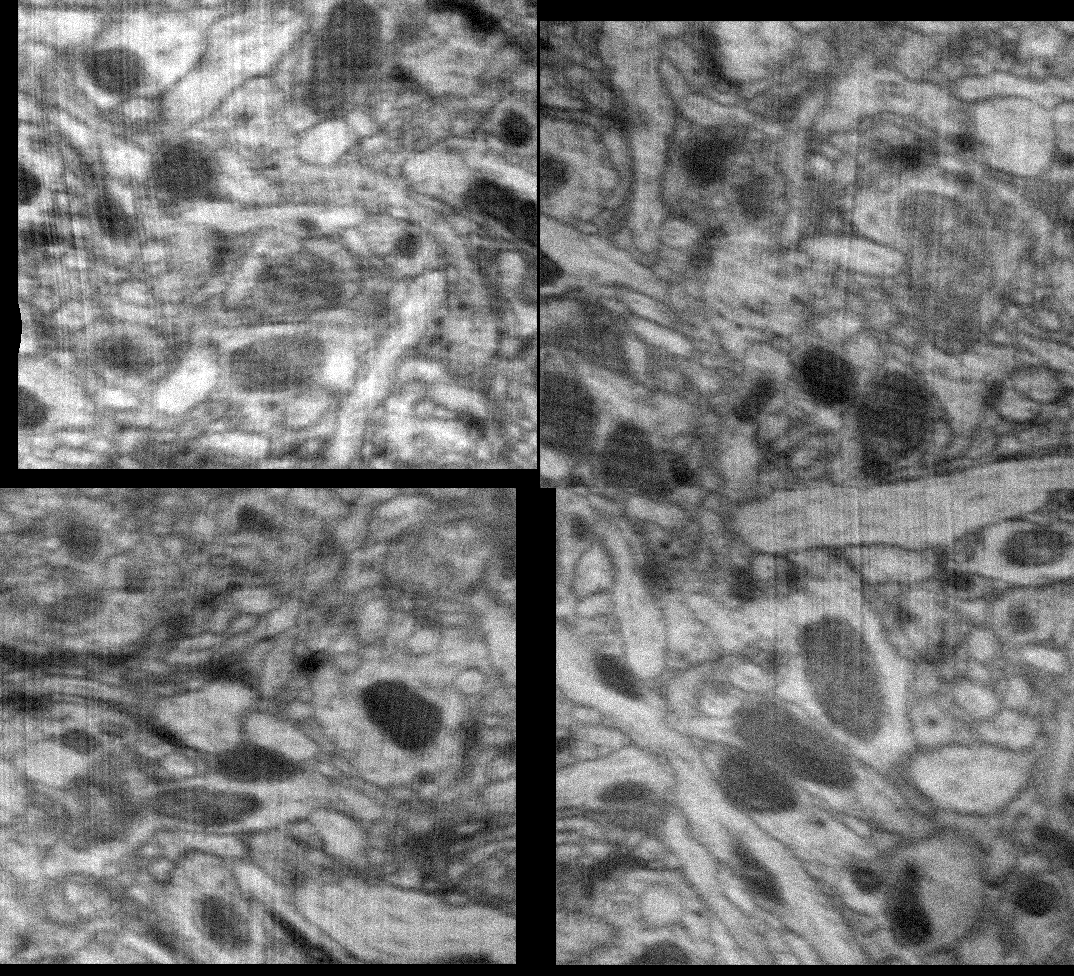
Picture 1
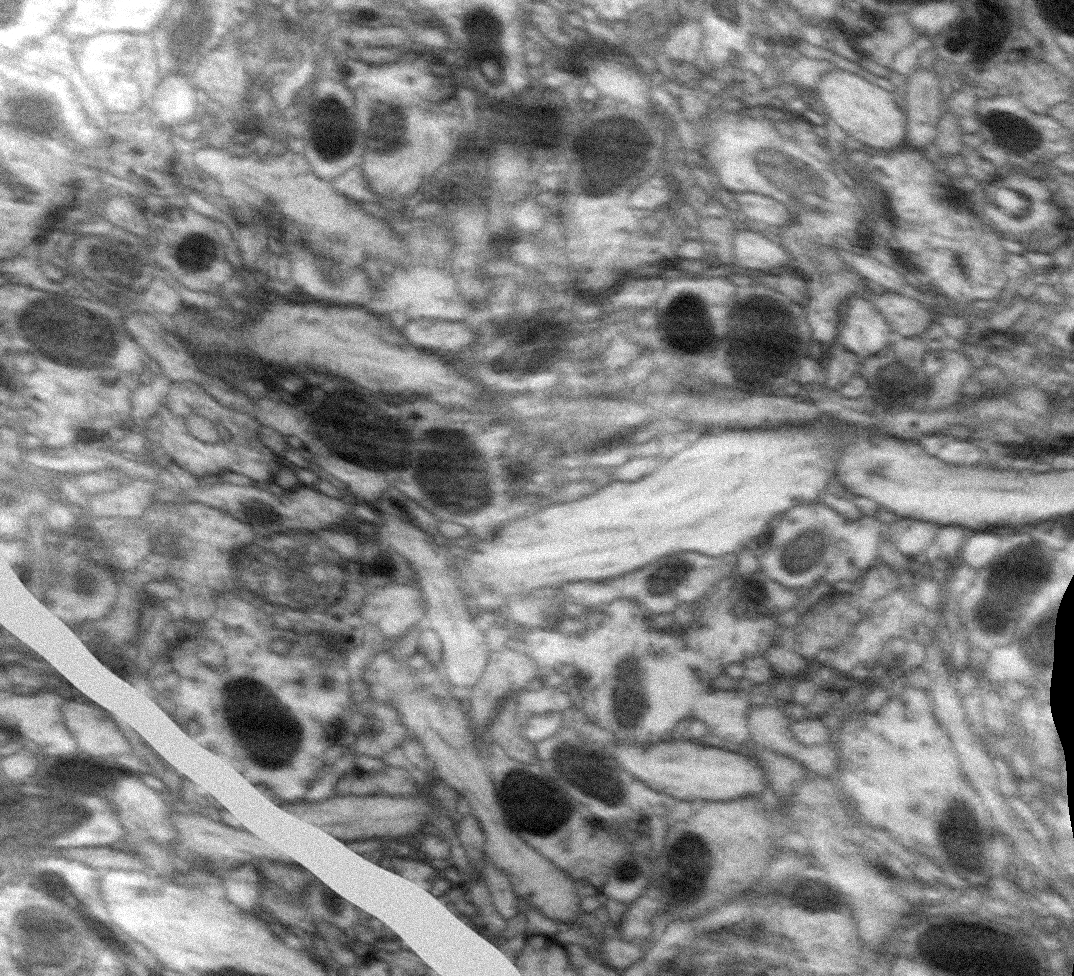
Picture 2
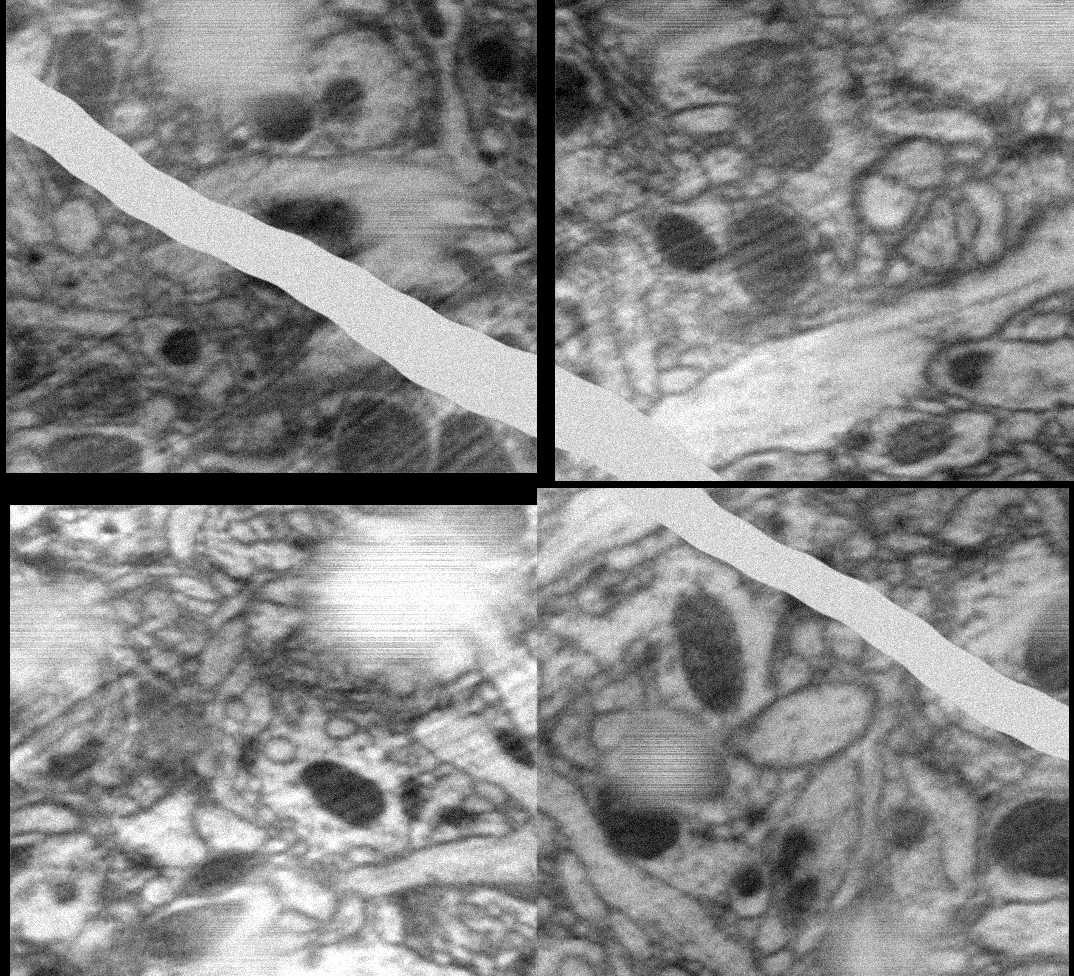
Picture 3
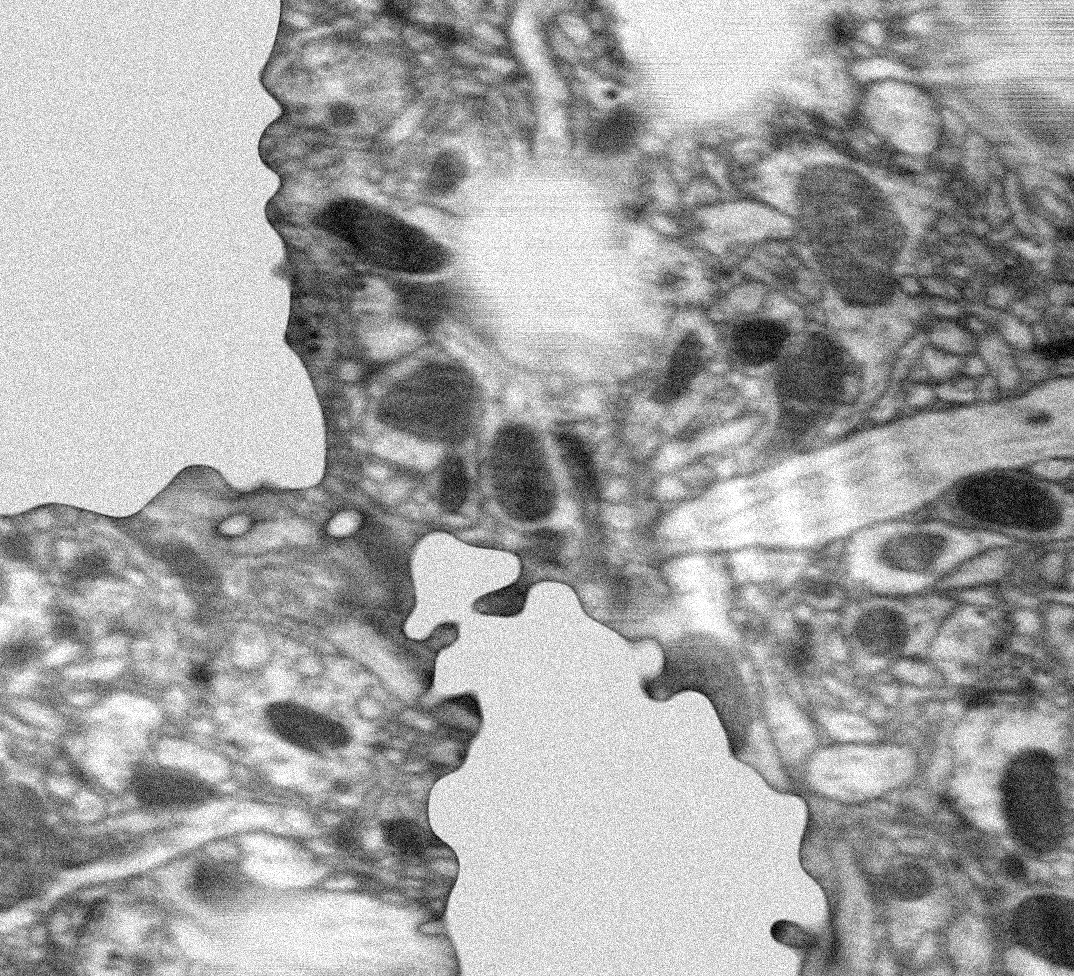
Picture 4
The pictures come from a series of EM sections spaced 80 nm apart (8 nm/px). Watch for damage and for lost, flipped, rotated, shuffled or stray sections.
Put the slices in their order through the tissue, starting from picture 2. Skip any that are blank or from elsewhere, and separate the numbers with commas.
2, 3, 1, 4

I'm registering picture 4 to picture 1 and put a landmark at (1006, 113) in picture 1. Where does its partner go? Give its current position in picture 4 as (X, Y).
(887, 94)

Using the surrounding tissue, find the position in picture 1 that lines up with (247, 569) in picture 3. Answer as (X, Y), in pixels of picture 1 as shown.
(415, 452)

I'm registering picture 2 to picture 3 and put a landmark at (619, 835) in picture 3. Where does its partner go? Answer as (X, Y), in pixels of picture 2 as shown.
(520, 814)

